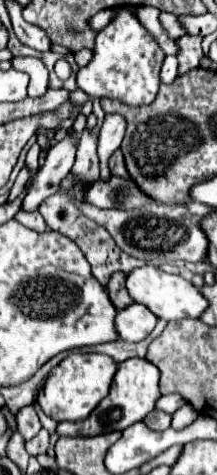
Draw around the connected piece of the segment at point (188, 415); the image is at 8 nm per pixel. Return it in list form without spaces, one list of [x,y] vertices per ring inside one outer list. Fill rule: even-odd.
[[[182,405],[178,411],[174,411],[172,415],[172,427],[174,429],[184,429],[186,425],[190,425],[190,421],[194,421],[194,417],[198,417],[194,413],[194,409],[190,409],[190,405]]]

